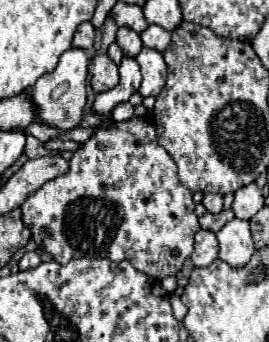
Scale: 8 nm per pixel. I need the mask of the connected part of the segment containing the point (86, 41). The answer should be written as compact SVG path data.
M82 22L74 34L72 46L82 48L82 50L92 50L94 46L94 26L92 22Z

